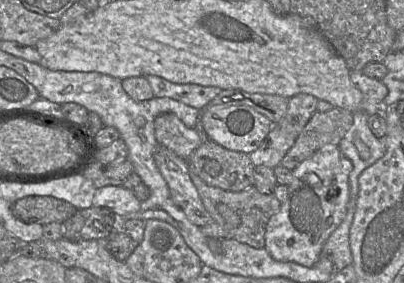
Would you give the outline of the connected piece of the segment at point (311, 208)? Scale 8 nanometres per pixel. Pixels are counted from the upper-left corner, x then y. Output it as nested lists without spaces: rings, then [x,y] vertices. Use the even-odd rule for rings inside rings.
[[[335,146],[317,151],[292,171],[288,196],[266,226],[265,249],[274,260],[305,267],[317,263],[325,241],[346,216],[352,168],[352,162]]]

